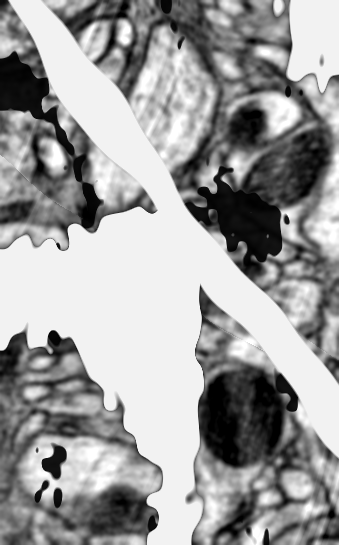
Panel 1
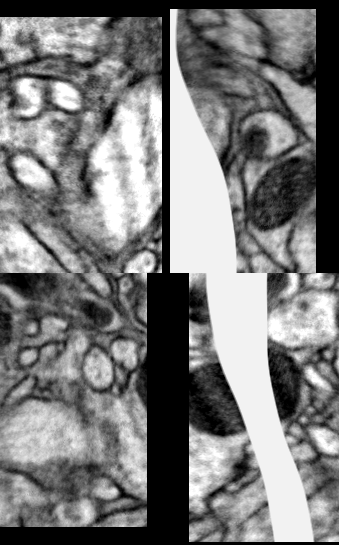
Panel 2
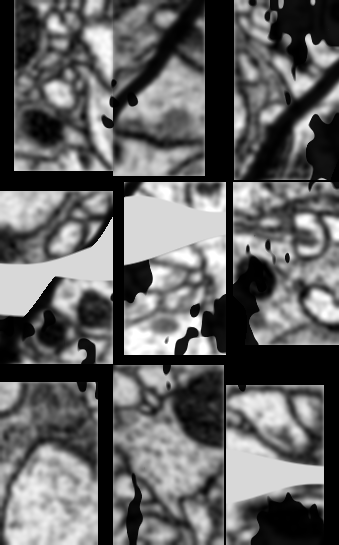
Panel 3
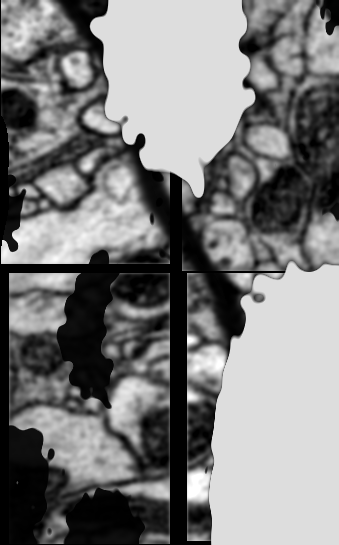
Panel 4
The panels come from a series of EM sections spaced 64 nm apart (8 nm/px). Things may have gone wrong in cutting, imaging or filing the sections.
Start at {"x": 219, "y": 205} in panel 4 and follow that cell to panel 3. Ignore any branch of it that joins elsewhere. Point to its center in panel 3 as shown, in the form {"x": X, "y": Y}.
{"x": 98, "y": 202}

